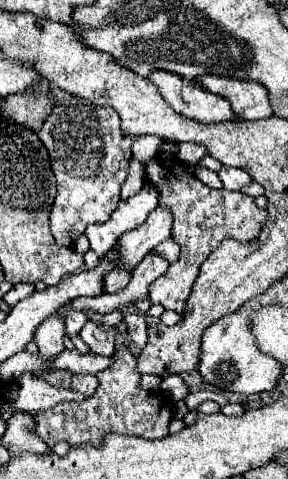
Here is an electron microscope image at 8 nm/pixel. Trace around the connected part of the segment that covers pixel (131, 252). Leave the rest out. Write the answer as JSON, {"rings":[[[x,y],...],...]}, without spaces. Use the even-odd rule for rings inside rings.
{"rings":[[[157,207],[149,213],[147,221],[135,231],[127,231],[119,241],[119,251],[123,251],[123,263],[119,267],[135,269],[147,251],[155,249],[161,241],[171,237],[173,215],[167,207]]]}

